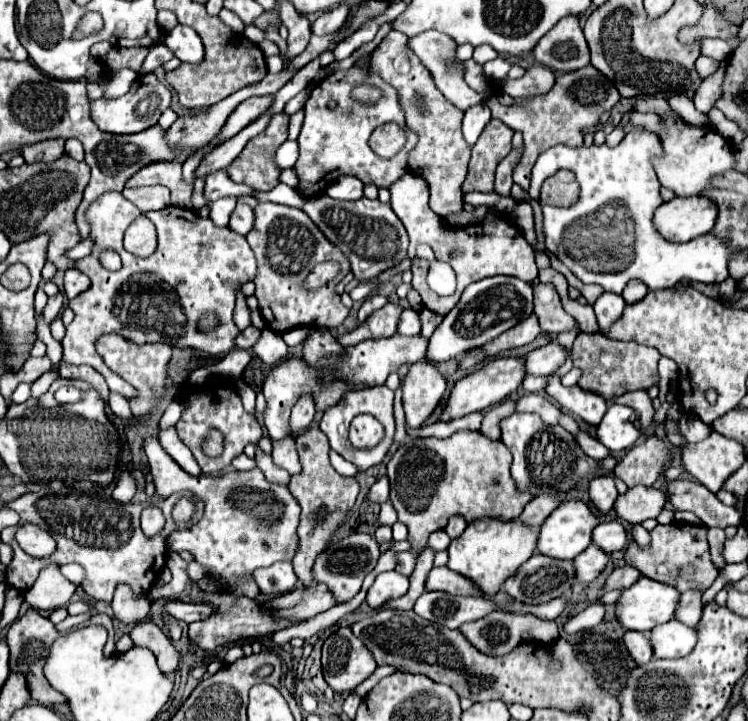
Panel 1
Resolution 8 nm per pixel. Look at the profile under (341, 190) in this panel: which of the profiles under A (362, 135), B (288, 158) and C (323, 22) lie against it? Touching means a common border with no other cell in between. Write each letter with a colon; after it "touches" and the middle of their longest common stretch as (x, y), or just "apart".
A: touches (345, 174)
B: apart
C: apart

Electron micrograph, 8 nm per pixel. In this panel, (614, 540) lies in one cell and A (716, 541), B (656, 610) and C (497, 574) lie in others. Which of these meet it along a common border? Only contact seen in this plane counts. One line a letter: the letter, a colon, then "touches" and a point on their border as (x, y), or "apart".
A: apart
B: apart
C: apart

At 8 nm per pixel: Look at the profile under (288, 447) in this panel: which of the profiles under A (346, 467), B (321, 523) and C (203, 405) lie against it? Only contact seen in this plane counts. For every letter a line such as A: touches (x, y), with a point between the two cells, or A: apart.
A: apart
B: touches (298, 457)
C: touches (278, 465)

